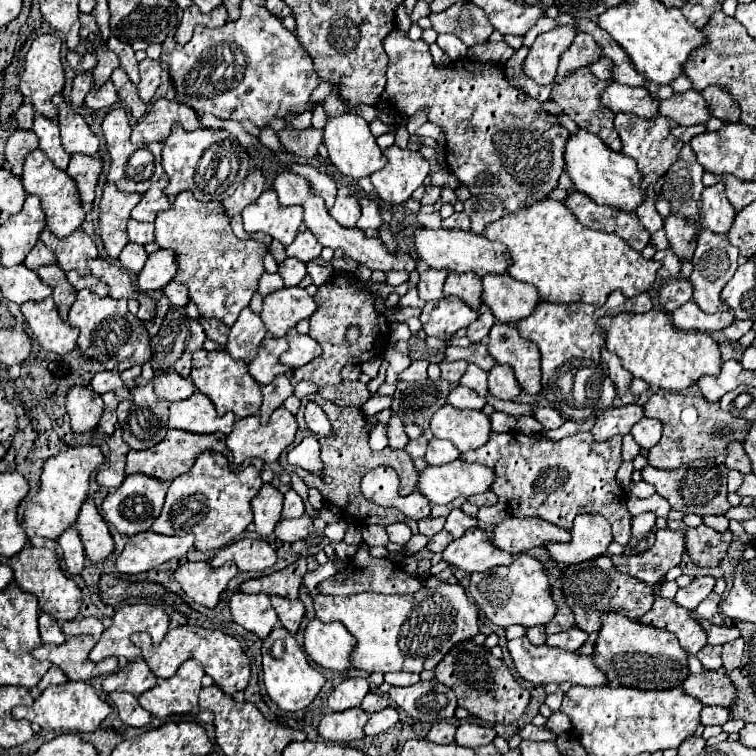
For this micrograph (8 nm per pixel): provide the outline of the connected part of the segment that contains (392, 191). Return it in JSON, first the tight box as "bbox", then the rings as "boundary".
{"bbox":[371,146,429,204],"boundary":[[[391,146],[391,148],[385,148],[383,154],[387,156],[387,164],[385,168],[381,168],[379,172],[373,172],[371,174],[371,182],[375,186],[375,192],[381,200],[385,202],[391,202],[391,204],[403,204],[411,198],[411,194],[423,184],[423,180],[427,178],[429,174],[429,162],[419,154],[419,152],[413,152],[413,150],[401,150],[397,146]]]}

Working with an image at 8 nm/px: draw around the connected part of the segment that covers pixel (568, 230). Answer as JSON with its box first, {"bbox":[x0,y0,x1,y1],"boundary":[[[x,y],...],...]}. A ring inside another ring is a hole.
{"bbox":[485,200,659,306],"boundary":[[[539,200],[533,202],[529,208],[521,208],[521,212],[507,212],[501,220],[489,224],[485,228],[485,238],[503,242],[511,256],[509,274],[515,280],[529,282],[537,288],[541,300],[549,302],[589,302],[595,306],[601,306],[611,290],[621,290],[625,296],[637,296],[651,288],[655,282],[655,272],[659,270],[659,264],[655,260],[645,260],[639,252],[629,248],[625,240],[621,240],[617,234],[605,234],[599,230],[589,230],[577,222],[573,212],[565,208],[565,204],[557,200]]]}

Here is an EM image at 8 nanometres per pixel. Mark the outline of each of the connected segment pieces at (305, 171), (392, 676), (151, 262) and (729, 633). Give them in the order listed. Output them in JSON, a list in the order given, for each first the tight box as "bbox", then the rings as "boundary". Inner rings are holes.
[{"bbox":[293,164,337,208],"boundary":[[[297,164],[297,166],[293,166],[293,170],[295,170],[297,174],[301,174],[301,176],[305,176],[305,178],[309,178],[309,182],[313,184],[315,194],[325,200],[327,208],[331,208],[331,206],[335,204],[337,186],[335,186],[335,182],[333,182],[327,174],[319,172],[319,170],[315,170],[313,166],[307,166],[307,164]]]},{"bbox":[385,672,419,686],"boundary":[[[389,672],[385,674],[385,682],[391,686],[413,686],[419,682],[419,674],[409,674],[409,672]]]},{"bbox":[137,250,177,292],"boundary":[[[157,250],[149,254],[143,270],[137,276],[137,286],[141,292],[161,290],[173,280],[177,272],[177,260],[173,250]]]},{"bbox":[699,620,739,644],"boundary":[[[699,620],[699,624],[703,626],[703,630],[707,632],[707,642],[709,644],[725,644],[725,642],[731,642],[739,636],[739,630],[737,628],[727,628],[727,626],[715,626],[711,624],[709,620]]]}]

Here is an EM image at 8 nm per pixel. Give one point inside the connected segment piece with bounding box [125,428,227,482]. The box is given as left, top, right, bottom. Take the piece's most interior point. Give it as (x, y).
(171, 457)

